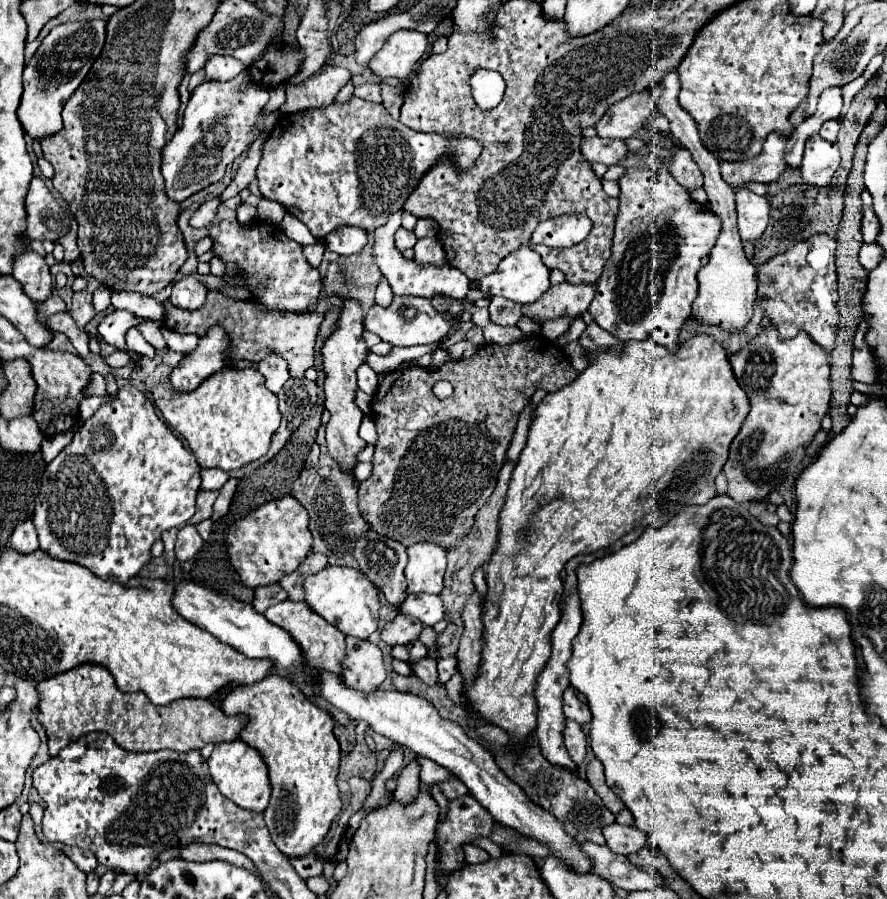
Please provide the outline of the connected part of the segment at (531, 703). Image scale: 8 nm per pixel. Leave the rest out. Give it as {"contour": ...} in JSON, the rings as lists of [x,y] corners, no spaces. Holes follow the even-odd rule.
{"contour":[[[694,334],[692,338],[688,338],[686,342],[678,344],[678,348],[672,352],[668,348],[662,348],[660,344],[656,344],[654,340],[628,340],[622,342],[622,350],[614,350],[610,352],[610,348],[606,350],[586,350],[586,360],[588,366],[578,374],[578,378],[574,382],[570,382],[568,386],[564,386],[558,392],[546,394],[542,398],[542,402],[536,408],[536,418],[530,424],[530,432],[528,432],[528,442],[520,454],[520,460],[512,472],[512,482],[508,488],[508,496],[506,496],[506,508],[502,508],[502,516],[500,516],[500,534],[498,534],[498,546],[496,552],[490,558],[488,564],[488,572],[486,572],[486,582],[488,582],[488,596],[494,596],[494,588],[496,588],[496,578],[502,580],[504,590],[498,596],[498,602],[486,602],[484,604],[484,650],[482,650],[482,668],[480,668],[480,676],[474,680],[472,688],[466,690],[466,698],[472,702],[474,710],[480,712],[482,718],[498,724],[500,728],[504,728],[506,732],[510,732],[510,736],[514,738],[514,750],[520,750],[524,746],[526,736],[530,736],[530,732],[536,728],[536,712],[538,712],[538,702],[534,700],[534,690],[536,690],[536,680],[540,676],[540,672],[544,670],[548,658],[550,658],[550,636],[552,630],[556,628],[558,620],[560,620],[560,598],[564,594],[564,584],[560,580],[560,572],[564,570],[566,562],[570,558],[574,558],[576,554],[584,554],[584,552],[594,552],[600,548],[606,548],[614,542],[618,542],[624,534],[628,534],[634,528],[640,526],[654,526],[668,522],[670,518],[674,518],[678,514],[680,508],[690,506],[690,504],[706,504],[708,500],[712,500],[714,496],[718,496],[716,492],[716,476],[722,472],[726,460],[728,460],[728,450],[732,440],[736,438],[736,434],[742,428],[744,418],[750,412],[750,402],[746,392],[738,386],[738,380],[734,376],[734,370],[730,366],[730,358],[728,352],[718,344],[718,340],[710,334]],[[542,470],[542,486],[536,492],[536,496],[532,496],[530,500],[524,502],[524,490],[532,484],[534,476]]]}

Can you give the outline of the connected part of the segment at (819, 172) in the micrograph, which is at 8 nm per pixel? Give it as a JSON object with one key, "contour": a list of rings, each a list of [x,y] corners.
{"contour":[[[812,136],[806,142],[800,174],[804,182],[810,186],[828,186],[838,164],[840,164],[838,146],[820,136]]]}

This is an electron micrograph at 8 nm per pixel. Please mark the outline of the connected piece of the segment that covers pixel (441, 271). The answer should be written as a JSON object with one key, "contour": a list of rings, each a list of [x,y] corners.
{"contour":[[[396,212],[388,218],[388,222],[384,226],[374,230],[374,260],[380,268],[380,272],[388,278],[388,282],[392,286],[392,292],[398,294],[398,296],[406,294],[406,296],[422,296],[422,298],[430,298],[436,292],[444,292],[444,294],[454,296],[454,298],[464,298],[468,288],[470,288],[470,280],[458,268],[454,268],[448,262],[444,262],[442,266],[418,264],[414,258],[408,260],[408,258],[402,256],[402,252],[394,244],[394,232],[398,230],[400,222],[402,222],[400,212]]]}

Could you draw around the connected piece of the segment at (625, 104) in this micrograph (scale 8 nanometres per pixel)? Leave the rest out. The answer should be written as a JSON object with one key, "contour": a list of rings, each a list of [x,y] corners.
{"contour":[[[644,90],[642,94],[634,94],[626,100],[614,102],[594,128],[602,138],[630,138],[640,126],[648,124],[654,116],[654,104],[650,104],[650,96],[646,96]]]}

